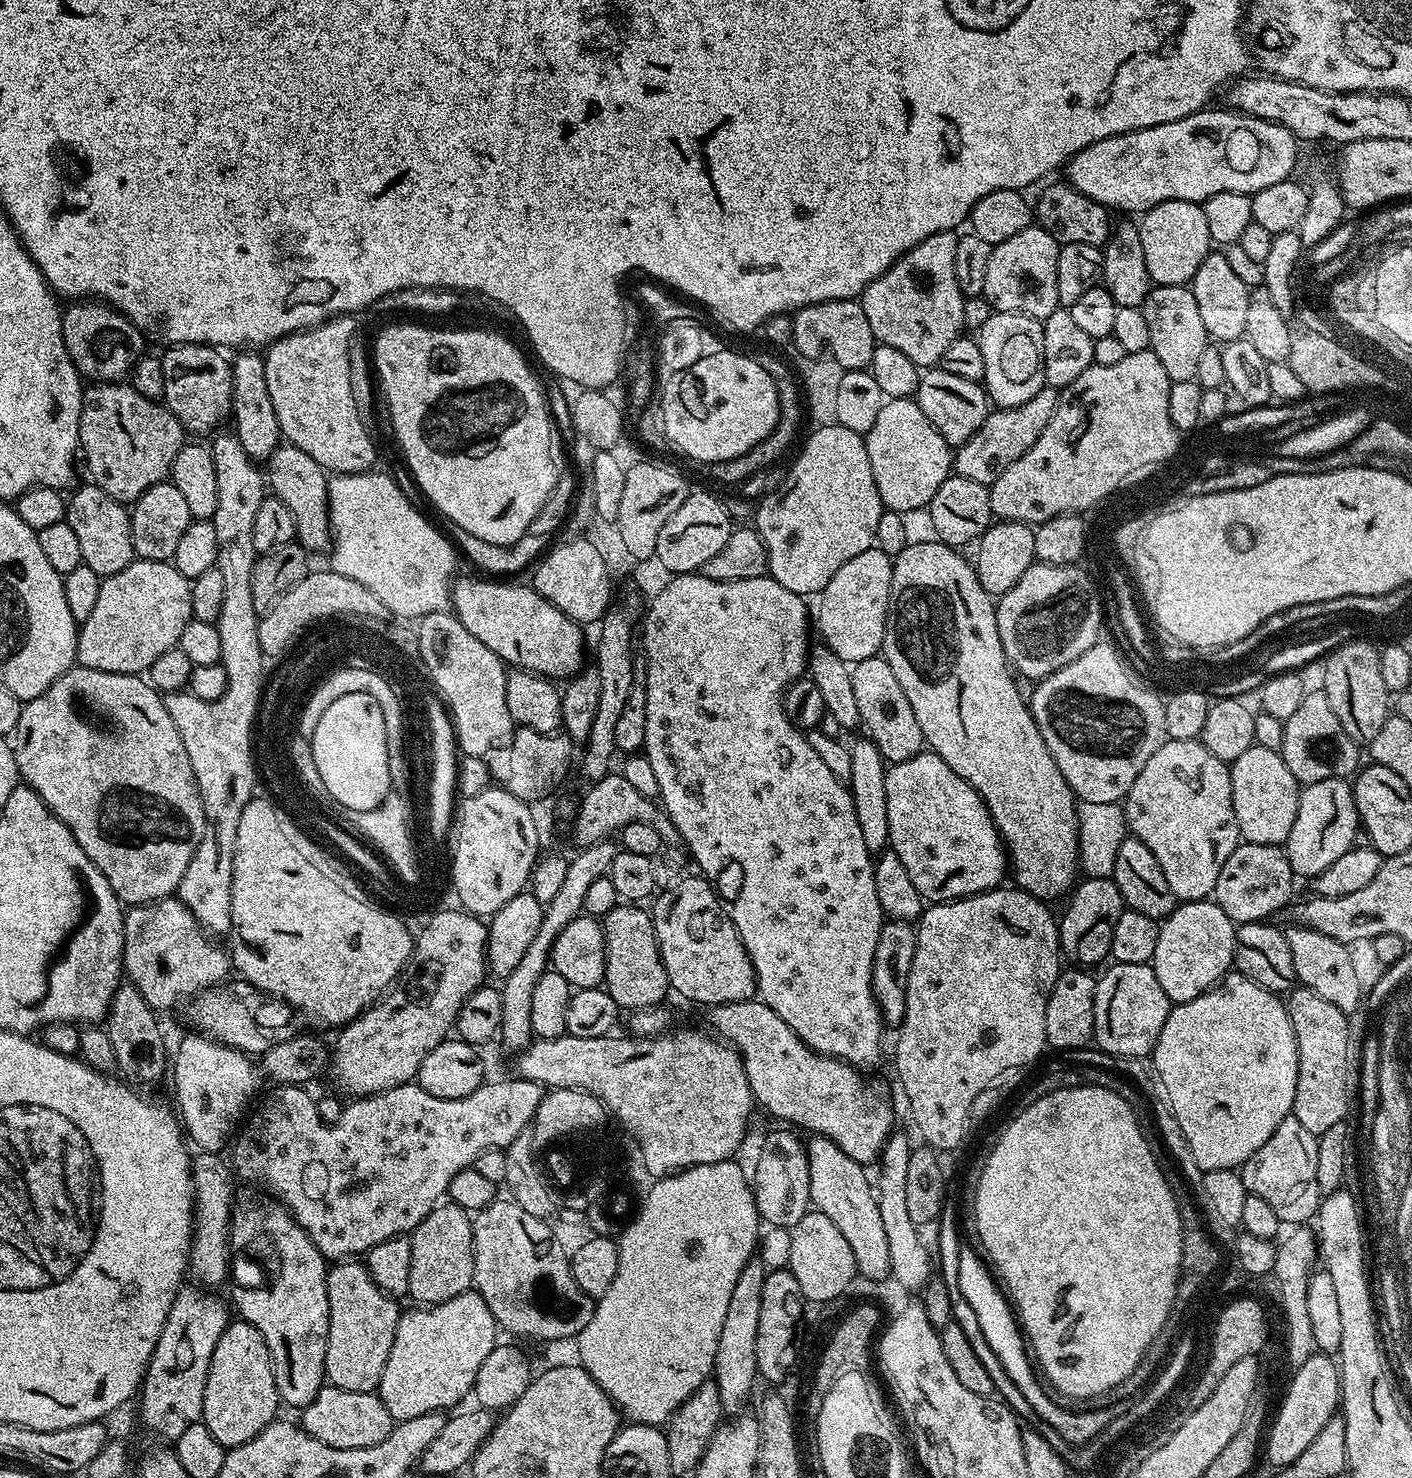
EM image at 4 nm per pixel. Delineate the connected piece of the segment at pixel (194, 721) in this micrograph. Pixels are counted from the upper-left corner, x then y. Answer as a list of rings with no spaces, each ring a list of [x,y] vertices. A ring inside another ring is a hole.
[[[216,434],[211,437],[210,447],[212,450],[212,457],[214,458],[214,475],[216,475],[217,485],[218,485],[218,510],[214,510],[214,514],[212,515],[211,521],[214,526],[214,530],[218,534],[218,558],[216,559],[216,566],[218,570],[222,570],[222,579],[223,579],[223,597],[222,597],[222,614],[218,614],[218,618],[216,619],[216,629],[218,630],[218,635],[222,637],[222,658],[220,659],[220,663],[224,665],[224,669],[226,670],[226,678],[228,679],[228,685],[226,686],[226,694],[222,694],[222,698],[218,698],[214,702],[202,702],[202,698],[194,698],[192,693],[185,690],[183,692],[170,692],[164,696],[164,705],[166,706],[166,710],[170,710],[170,718],[174,718],[174,726],[178,726],[178,734],[182,734],[182,742],[186,746],[186,754],[190,754],[190,766],[194,766],[194,778],[198,782],[198,790],[200,791],[200,797],[202,798],[202,806],[204,807],[204,817],[206,818],[206,826],[204,827],[204,837],[202,838],[202,842],[198,846],[198,850],[194,854],[194,858],[190,858],[190,866],[186,866],[186,874],[182,874],[182,882],[180,883],[180,887],[178,889],[178,898],[182,903],[188,907],[190,910],[190,914],[194,919],[196,919],[200,927],[204,929],[205,932],[209,934],[216,934],[215,932],[224,932],[224,934],[231,933],[232,931],[232,915],[230,914],[230,898],[232,897],[232,875],[234,874],[234,842],[238,838],[238,818],[242,818],[242,810],[246,810],[246,806],[250,801],[254,798],[254,793],[252,792],[256,788],[256,776],[258,780],[258,764],[254,759],[254,754],[252,758],[252,723],[253,726],[257,723],[257,711],[260,707],[261,695],[265,689],[266,683],[266,673],[264,674],[264,663],[266,663],[266,657],[264,651],[262,650],[262,646],[258,642],[258,626],[260,625],[261,613],[257,612],[256,607],[254,606],[254,594],[250,594],[250,578],[254,574],[254,566],[256,565],[257,553],[254,550],[254,518],[258,514],[258,506],[262,506],[262,502],[264,501],[266,495],[266,476],[263,471],[260,472],[258,469],[257,461],[252,460],[250,458],[250,454],[246,454],[246,450],[242,450],[242,442],[238,442],[238,438],[235,434],[228,434],[228,436],[220,436],[221,434]]]

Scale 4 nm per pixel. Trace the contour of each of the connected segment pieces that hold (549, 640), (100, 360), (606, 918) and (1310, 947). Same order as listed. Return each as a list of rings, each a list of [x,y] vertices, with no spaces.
[[[464,576],[460,580],[459,577],[452,586],[450,608],[482,646],[490,646],[505,665],[537,672],[553,682],[571,678],[585,667],[585,629],[581,625],[562,614],[558,606],[542,598],[527,583],[502,584],[506,582],[496,578],[480,579]]]
[[[80,298],[62,312],[62,338],[76,371],[88,382],[120,382],[132,372],[145,351],[146,337],[111,304]]]
[[[621,902],[614,910],[610,910],[602,918],[604,926],[604,941],[606,942],[606,970],[604,971],[603,987],[614,998],[614,1002],[622,1010],[639,1010],[641,1008],[655,1008],[663,1005],[664,995],[669,995],[668,975],[666,966],[660,957],[656,931],[651,915],[644,912],[643,907],[632,902]]]
[[[1288,926],[1284,928],[1284,937],[1290,945],[1290,955],[1294,958],[1294,970],[1297,981],[1303,987],[1314,990],[1314,994],[1326,998],[1338,1010],[1349,1014],[1361,1007],[1360,972],[1352,961],[1353,949],[1334,938],[1326,938],[1326,934],[1318,934],[1318,930]]]

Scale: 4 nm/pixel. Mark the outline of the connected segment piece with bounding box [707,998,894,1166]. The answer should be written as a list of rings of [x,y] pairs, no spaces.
[[[759,998],[729,1004],[713,1004],[707,1012],[707,1027],[740,1053],[746,1078],[750,1082],[752,1099],[759,1107],[761,1104],[770,1115],[785,1120],[785,1125],[797,1124],[798,1127],[805,1128],[808,1134],[830,1138],[840,1150],[850,1154],[854,1162],[871,1166],[881,1159],[884,1144],[894,1131],[892,1104],[884,1097],[884,1092],[878,1085],[871,1084],[864,1077],[867,1075],[861,1069],[844,1060],[823,1056],[821,1052],[803,1044],[798,1034],[794,1034],[794,1030],[790,1030],[790,1026],[786,1026],[786,1022],[782,1022],[782,1018],[778,1018],[778,1014],[774,1014],[774,1010],[770,1010],[770,1006],[766,1006]]]

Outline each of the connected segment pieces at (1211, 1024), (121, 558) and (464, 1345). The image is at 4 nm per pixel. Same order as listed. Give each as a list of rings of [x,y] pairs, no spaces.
[[[1229,971],[1226,979],[1219,986],[1203,992],[1198,998],[1194,998],[1185,1004],[1177,1004],[1169,1012],[1166,1018],[1166,1026],[1162,1026],[1162,1034],[1158,1034],[1156,1047],[1152,1049],[1150,1057],[1158,1073],[1162,1074],[1166,1085],[1166,1092],[1170,1094],[1171,1103],[1174,1106],[1174,1116],[1182,1126],[1182,1132],[1189,1143],[1194,1161],[1202,1172],[1210,1170],[1222,1170],[1223,1168],[1239,1169],[1274,1130],[1278,1130],[1278,1122],[1282,1122],[1291,1113],[1294,1102],[1294,1090],[1298,1082],[1298,1046],[1294,1038],[1294,1026],[1290,1022],[1287,1003],[1277,993],[1268,992],[1262,986],[1258,986],[1253,980],[1245,978],[1241,972]]]
[[[85,482],[73,496],[66,500],[66,519],[70,530],[78,537],[82,558],[90,570],[100,577],[113,576],[118,570],[126,570],[137,559],[136,551],[130,538],[130,512],[119,500],[110,498],[106,490],[97,484]]]
[[[475,1290],[458,1294],[458,1298],[441,1304],[413,1309],[401,1315],[378,1389],[380,1400],[396,1422],[427,1412],[455,1409],[455,1404],[471,1393],[478,1366],[486,1362],[486,1354],[490,1354],[498,1343],[494,1314],[490,1314],[490,1306],[486,1306]]]

